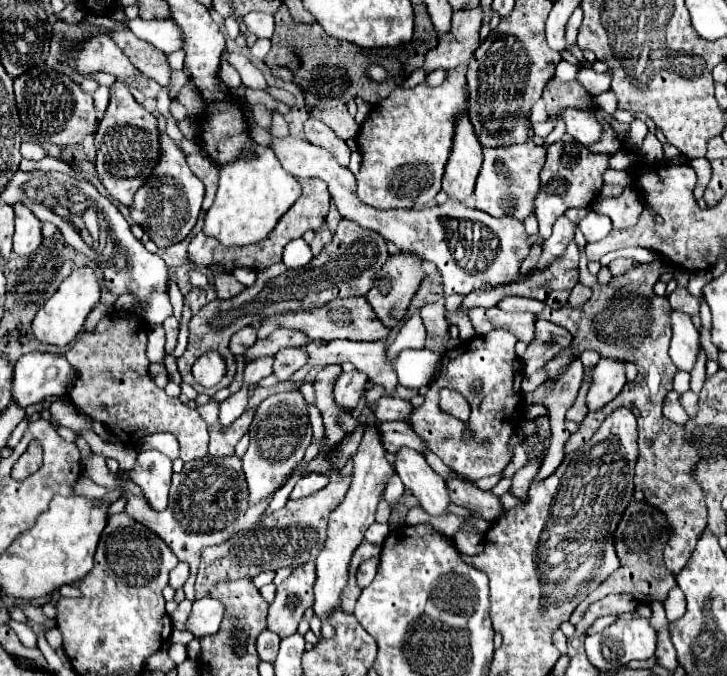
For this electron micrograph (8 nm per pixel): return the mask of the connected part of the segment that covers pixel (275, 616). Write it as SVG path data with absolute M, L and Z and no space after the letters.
M313 562L295 568L293 574L277 586L275 600L271 602L267 614L267 630L275 632L279 638L297 632L297 624L303 618L303 612L313 606L313 584Z

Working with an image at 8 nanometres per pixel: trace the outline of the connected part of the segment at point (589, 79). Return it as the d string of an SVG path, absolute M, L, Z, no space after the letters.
M583 66L577 74L577 82L593 96L605 92L609 88L609 82L611 82L611 72L607 74L597 74L591 66Z

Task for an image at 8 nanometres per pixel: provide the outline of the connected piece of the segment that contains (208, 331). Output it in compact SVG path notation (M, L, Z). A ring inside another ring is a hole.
M343 218L339 222L337 232L333 234L331 242L325 244L325 248L303 268L287 268L285 264L273 264L261 272L257 272L257 282L249 288L245 288L241 294L229 298L229 300L213 300L207 306L203 306L199 310L199 314L195 314L189 322L189 346L183 354L183 358L179 360L179 372L183 376L183 380L187 384L191 384L197 392L205 392L209 396L213 396L217 390L229 386L229 382L235 376L235 358L229 352L229 340L235 332L239 332L241 328L249 326L251 322L259 324L263 318L271 316L271 314L279 314L285 310L307 310L313 306L323 306L325 302L333 300L333 298L345 298L345 296L365 296L371 286L373 286L373 276L377 276L377 270L381 270L381 264L385 264L389 258L389 250L385 244L385 238L377 236L371 230L365 230L361 226L357 226L355 222L349 222L347 218ZM205 352L217 352L219 356L223 356L225 364L227 364L227 374L225 378L213 386L213 388L203 388L201 384L195 382L193 374L191 374L191 366L195 364L195 360L205 354Z

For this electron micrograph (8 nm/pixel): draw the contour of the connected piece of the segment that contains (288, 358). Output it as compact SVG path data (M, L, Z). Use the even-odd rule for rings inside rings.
M285 348L279 350L273 362L273 374L279 382L289 380L301 366L305 366L305 350L303 348Z

